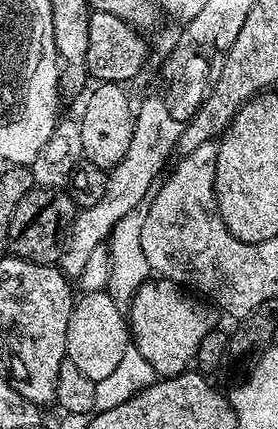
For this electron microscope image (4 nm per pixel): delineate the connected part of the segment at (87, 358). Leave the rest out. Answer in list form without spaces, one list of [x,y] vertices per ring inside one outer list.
[[[105,290],[84,293],[77,298],[73,313],[69,317],[65,351],[67,360],[74,363],[84,375],[94,382],[112,375],[113,369],[121,362],[121,356],[130,348],[131,341],[129,322],[125,314],[116,307],[116,303]]]

